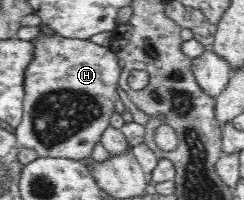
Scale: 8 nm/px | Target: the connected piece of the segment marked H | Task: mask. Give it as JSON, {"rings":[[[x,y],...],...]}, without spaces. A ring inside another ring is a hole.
{"rings":[[[40,34],[29,42],[33,44],[33,57],[23,77],[23,113],[16,127],[17,142],[22,148],[33,148],[38,156],[88,162],[95,143],[110,125],[109,117],[118,99],[117,86],[122,73],[118,55],[110,47],[97,45],[90,39],[69,39],[59,34]]]}

